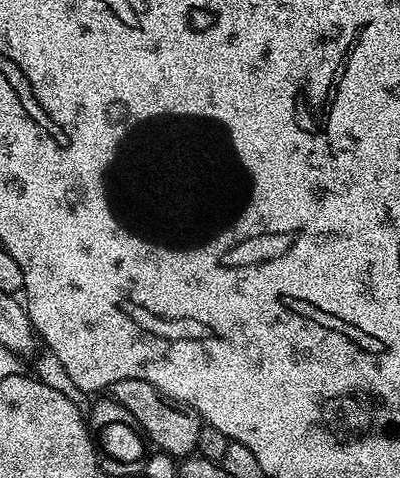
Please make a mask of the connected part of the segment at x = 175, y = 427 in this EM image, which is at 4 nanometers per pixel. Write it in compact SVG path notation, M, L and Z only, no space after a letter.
M119 379L111 386L111 396L121 407L126 408L127 415L135 419L137 429L146 438L149 436L160 452L170 453L178 459L197 453L199 431L203 422L199 414L187 403L159 391L159 387L143 379Z

